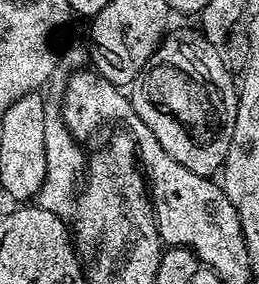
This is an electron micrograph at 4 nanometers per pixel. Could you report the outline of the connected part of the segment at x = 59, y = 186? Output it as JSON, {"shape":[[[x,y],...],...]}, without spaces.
{"shape":[[[84,43],[73,44],[62,51],[57,58],[57,68],[53,71],[47,85],[48,95],[45,96],[45,121],[43,122],[43,147],[47,149],[47,174],[41,192],[35,197],[36,203],[43,210],[51,210],[61,220],[69,222],[77,215],[77,194],[79,182],[84,181],[87,171],[86,153],[81,153],[82,145],[73,139],[63,123],[61,101],[58,99],[65,93],[65,83],[75,72],[80,72],[90,63],[91,52]]]}

